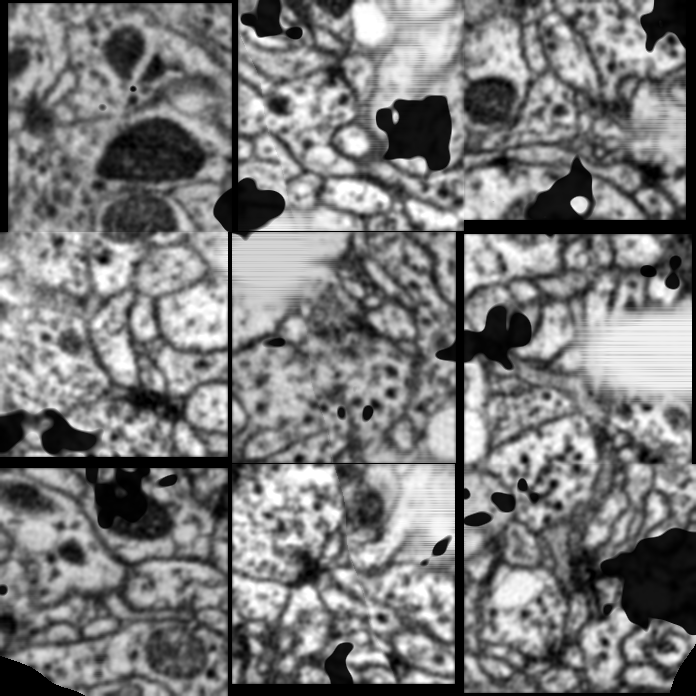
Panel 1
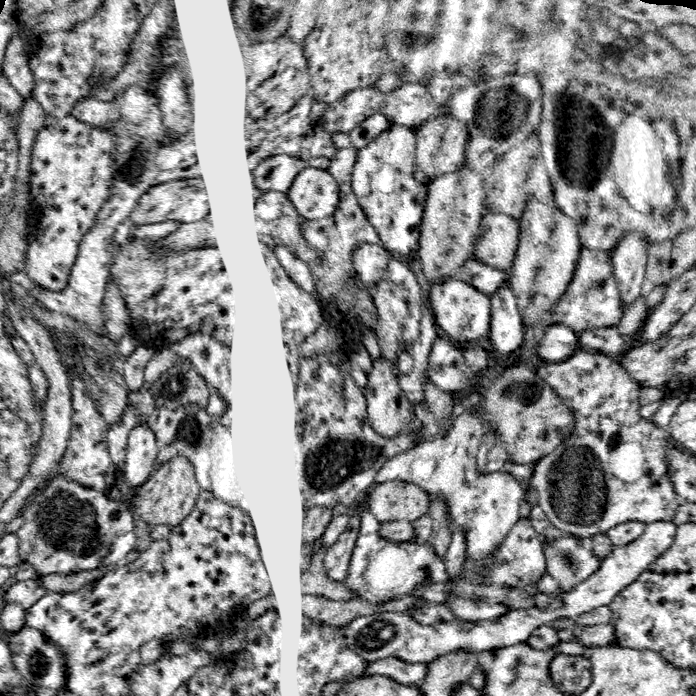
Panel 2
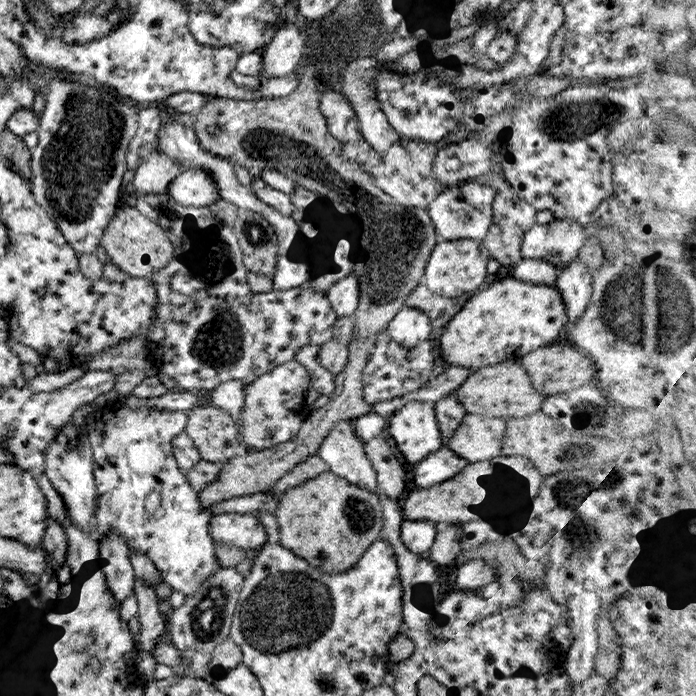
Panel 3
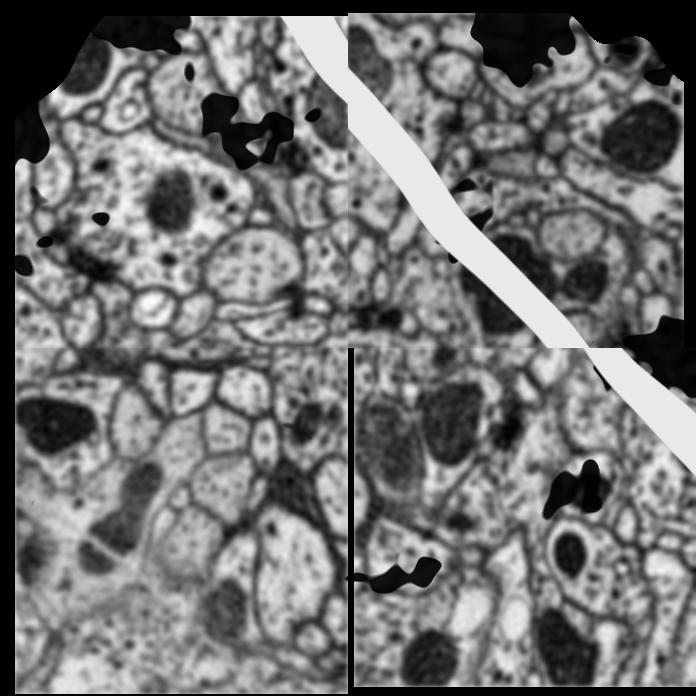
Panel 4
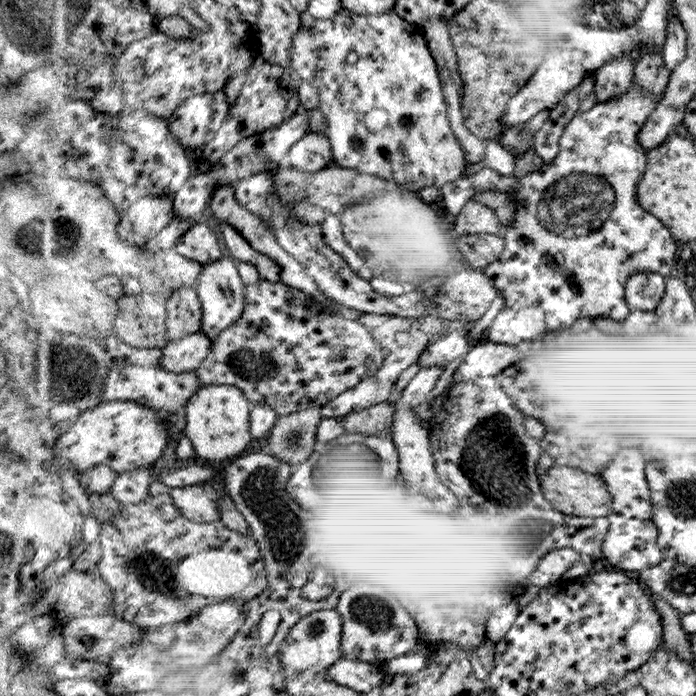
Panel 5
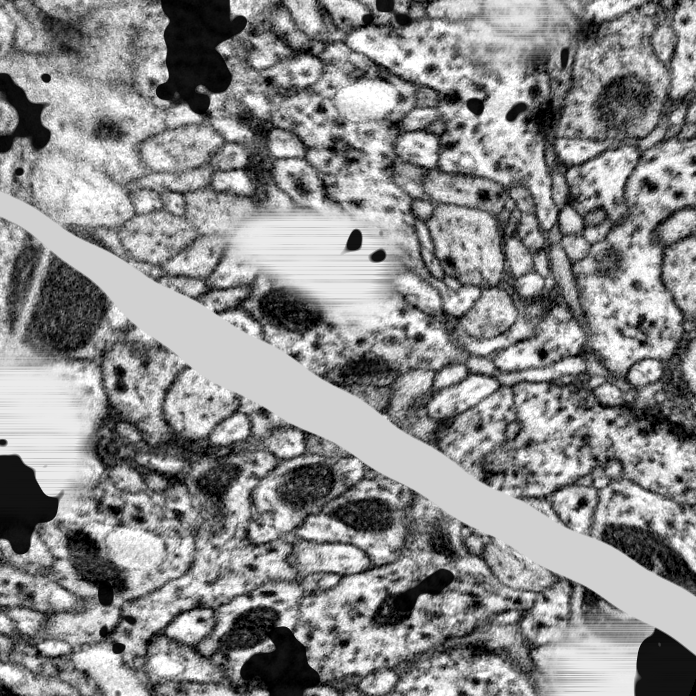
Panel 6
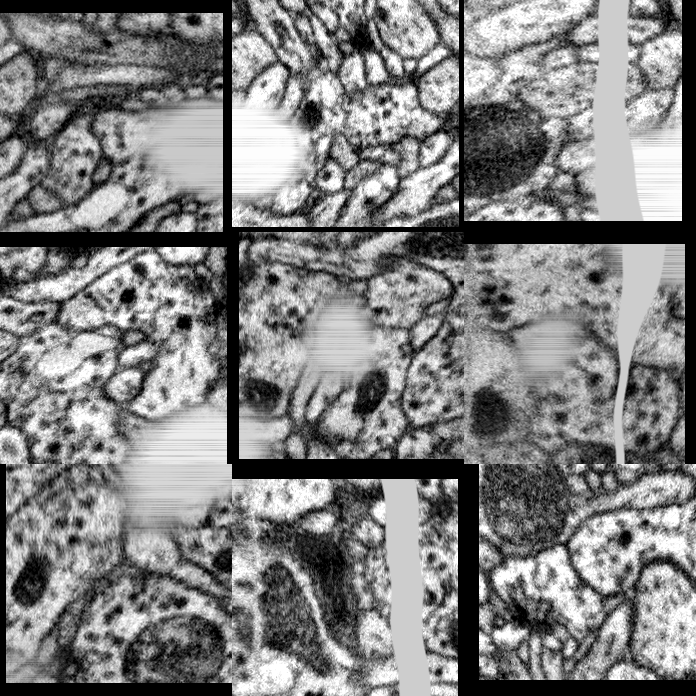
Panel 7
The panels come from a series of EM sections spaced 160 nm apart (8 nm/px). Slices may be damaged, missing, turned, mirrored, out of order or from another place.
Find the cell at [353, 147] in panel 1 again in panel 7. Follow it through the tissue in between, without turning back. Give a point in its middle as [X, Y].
[123, 385]

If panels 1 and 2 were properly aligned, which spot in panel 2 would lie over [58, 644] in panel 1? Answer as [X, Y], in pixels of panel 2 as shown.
[7, 79]

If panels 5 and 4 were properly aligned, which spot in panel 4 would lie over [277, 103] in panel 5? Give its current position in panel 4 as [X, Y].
[96, 308]

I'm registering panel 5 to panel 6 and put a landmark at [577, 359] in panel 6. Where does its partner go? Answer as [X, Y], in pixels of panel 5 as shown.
[573, 312]

